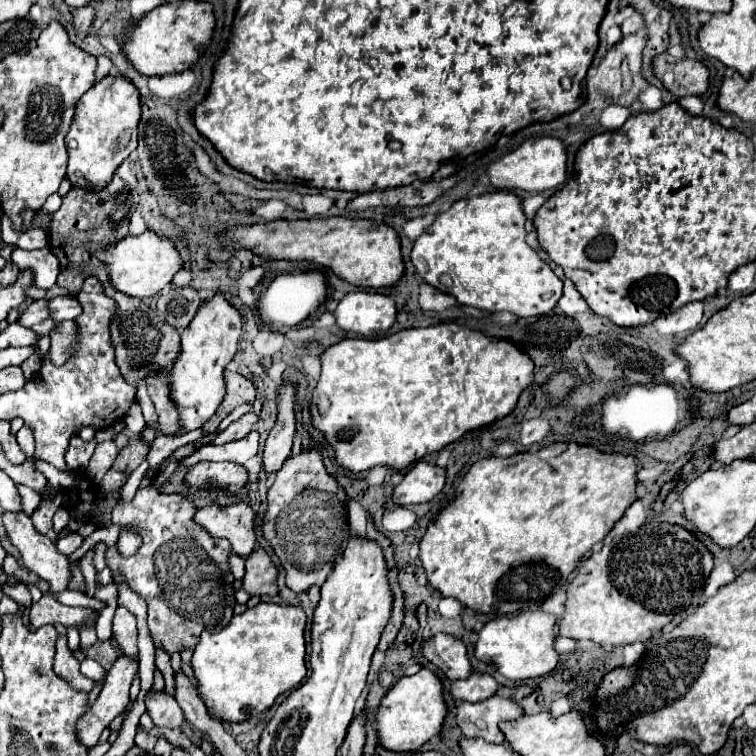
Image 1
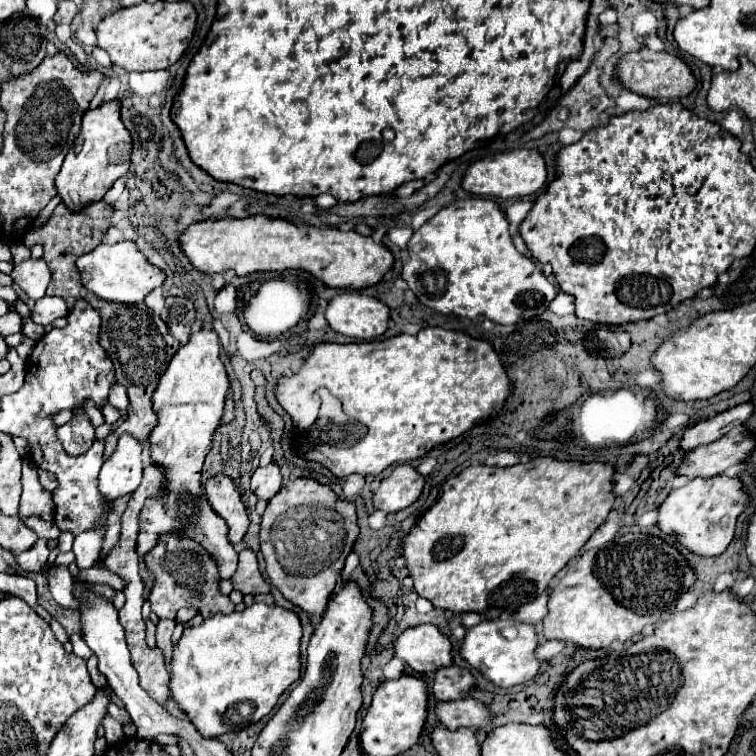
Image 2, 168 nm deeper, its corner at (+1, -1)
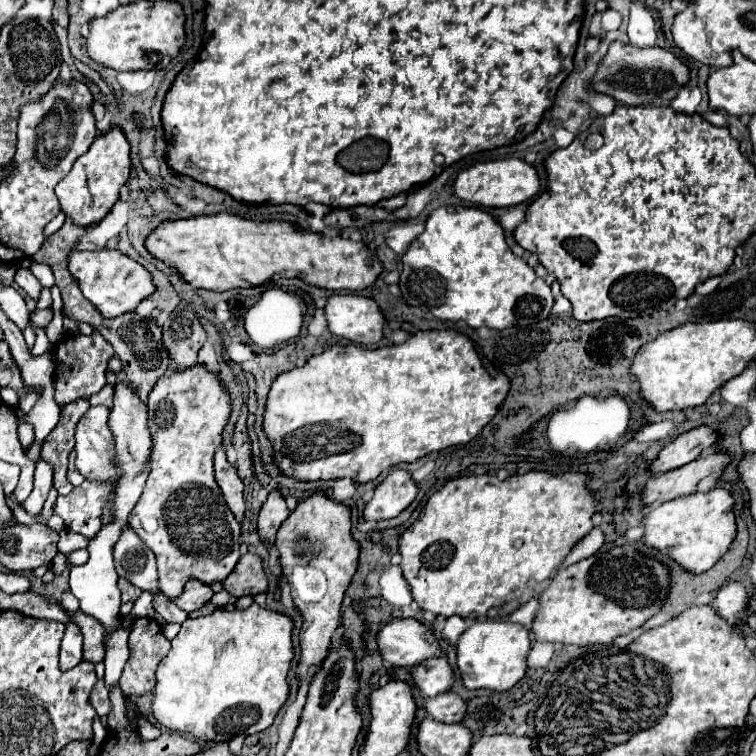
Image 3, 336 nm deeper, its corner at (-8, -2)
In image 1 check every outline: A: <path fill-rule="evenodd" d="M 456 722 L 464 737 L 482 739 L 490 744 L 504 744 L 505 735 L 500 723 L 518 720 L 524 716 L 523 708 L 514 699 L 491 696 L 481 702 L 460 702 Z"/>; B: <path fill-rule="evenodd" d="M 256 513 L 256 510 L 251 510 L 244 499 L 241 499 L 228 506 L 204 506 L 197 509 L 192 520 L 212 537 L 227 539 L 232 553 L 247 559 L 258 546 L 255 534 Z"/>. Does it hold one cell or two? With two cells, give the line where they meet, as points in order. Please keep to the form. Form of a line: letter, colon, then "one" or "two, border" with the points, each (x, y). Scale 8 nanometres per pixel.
A: one
B: one

